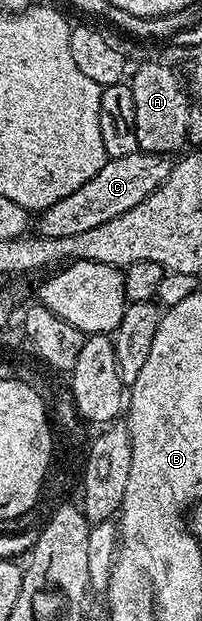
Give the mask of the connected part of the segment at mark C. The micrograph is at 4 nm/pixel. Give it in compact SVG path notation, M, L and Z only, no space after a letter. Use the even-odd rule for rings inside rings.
M138 152L131 156L122 158L111 158L105 161L103 168L83 184L83 188L77 188L71 196L65 196L59 200L59 204L51 204L51 208L40 211L42 238L62 238L63 236L75 236L79 232L87 232L91 228L99 228L99 224L107 224L107 220L115 220L115 216L123 216L123 212L128 212L130 208L135 208L135 204L143 204L151 192L155 192L167 180L167 176L173 171L174 159L163 154L146 154Z

